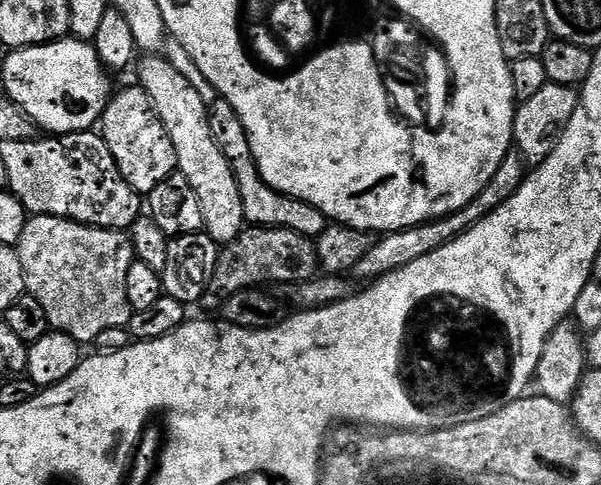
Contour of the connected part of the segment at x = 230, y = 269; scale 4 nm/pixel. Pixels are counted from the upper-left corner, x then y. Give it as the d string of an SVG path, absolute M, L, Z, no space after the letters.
M248 226L238 234L238 238L234 238L234 242L219 249L217 265L209 285L206 286L202 304L212 310L219 310L226 302L226 298L247 288L277 286L282 283L302 285L313 279L320 271L320 259L313 237L303 236L285 228Z

